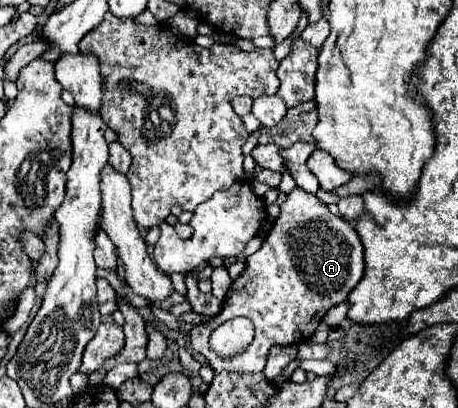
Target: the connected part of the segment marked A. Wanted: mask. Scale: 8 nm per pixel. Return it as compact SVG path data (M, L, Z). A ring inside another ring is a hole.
M295 188L281 204L281 214L263 240L263 246L247 258L245 272L231 284L223 310L211 322L191 328L191 346L205 356L215 372L261 372L271 346L307 342L327 310L345 302L361 278L363 244L355 228L333 216L317 196ZM237 316L245 316L255 324L255 340L243 352L221 358L207 348L209 336L217 326Z

